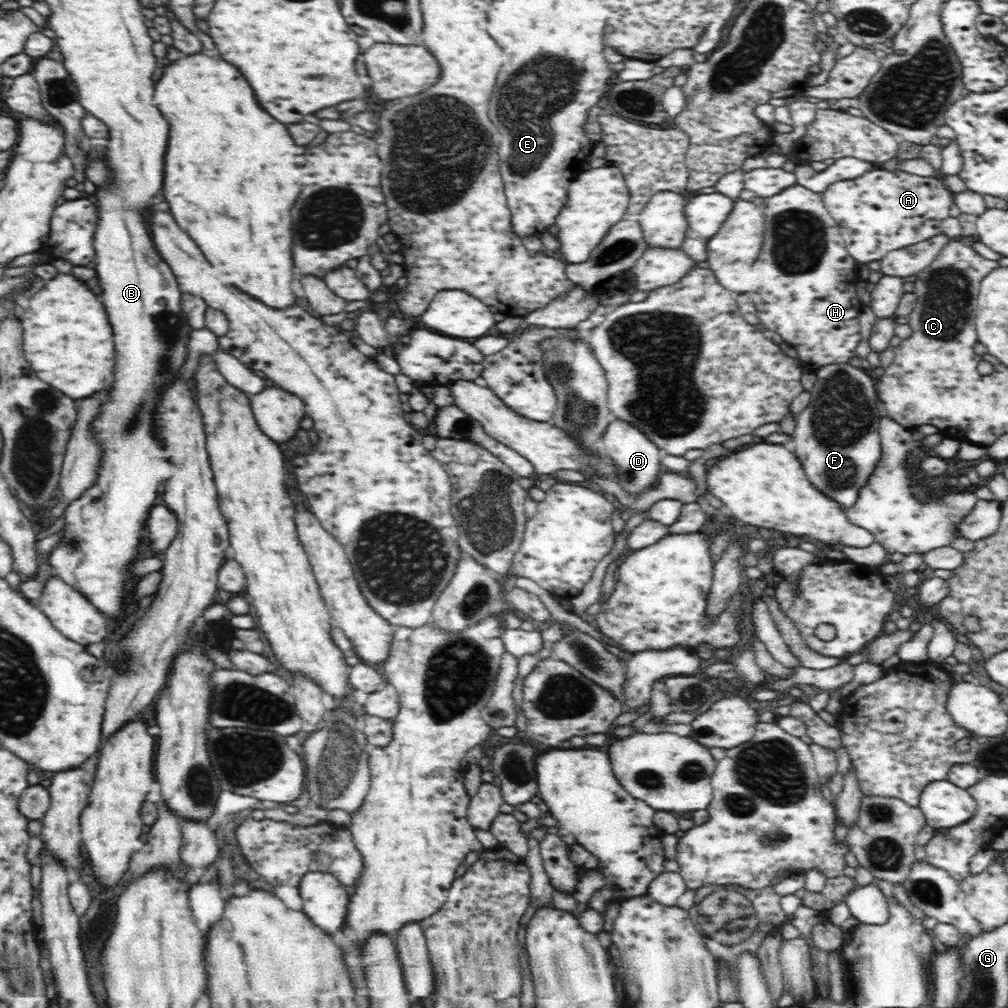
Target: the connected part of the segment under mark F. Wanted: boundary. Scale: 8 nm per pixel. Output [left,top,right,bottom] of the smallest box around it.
[788,363,881,508]

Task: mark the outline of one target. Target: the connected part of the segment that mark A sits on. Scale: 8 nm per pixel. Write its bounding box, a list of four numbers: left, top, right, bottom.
[821,168,955,263]

